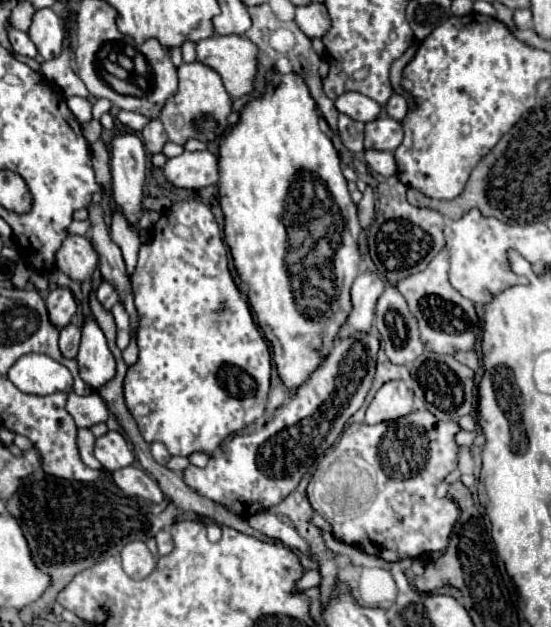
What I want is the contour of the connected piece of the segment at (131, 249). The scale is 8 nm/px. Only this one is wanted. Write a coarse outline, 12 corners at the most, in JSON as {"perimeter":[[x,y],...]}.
{"perimeter":[[122,211],[112,217],[110,235],[122,249],[126,273],[138,257],[138,233],[128,227]]}

